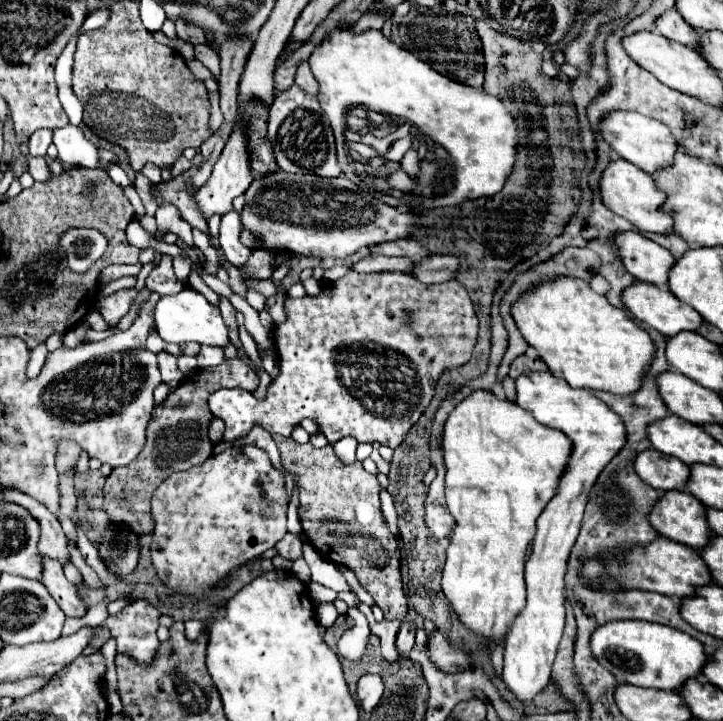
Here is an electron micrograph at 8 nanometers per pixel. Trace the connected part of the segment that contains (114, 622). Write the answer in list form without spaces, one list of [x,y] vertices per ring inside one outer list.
[[[135,600],[117,616],[109,616],[101,626],[109,628],[119,654],[129,654],[139,664],[151,664],[159,648],[155,634],[159,628],[159,616],[161,612],[147,600]]]

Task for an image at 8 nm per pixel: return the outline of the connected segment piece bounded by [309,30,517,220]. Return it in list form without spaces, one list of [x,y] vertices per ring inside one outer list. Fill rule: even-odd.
[[[351,30],[331,32],[331,36],[321,46],[317,46],[313,50],[313,54],[309,58],[309,66],[321,86],[319,102],[321,102],[321,108],[325,110],[325,114],[329,116],[337,144],[341,144],[341,140],[345,140],[343,132],[345,132],[347,110],[365,106],[367,110],[375,110],[381,114],[389,114],[389,116],[407,120],[409,124],[417,126],[425,136],[429,136],[433,142],[441,144],[449,152],[453,166],[455,166],[453,190],[449,190],[447,194],[422,198],[422,204],[414,208],[415,220],[425,210],[455,206],[465,200],[477,200],[483,196],[485,198],[495,196],[505,186],[505,180],[509,178],[513,164],[515,164],[515,156],[517,156],[517,124],[499,98],[489,96],[483,90],[475,90],[461,82],[445,78],[443,74],[429,68],[429,64],[417,60],[409,50],[403,50],[397,44],[393,44],[391,40],[387,40],[379,30],[365,30],[359,36],[355,36]]]

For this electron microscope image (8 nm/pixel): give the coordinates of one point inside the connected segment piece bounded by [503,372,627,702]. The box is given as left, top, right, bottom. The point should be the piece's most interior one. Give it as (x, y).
(598, 434)

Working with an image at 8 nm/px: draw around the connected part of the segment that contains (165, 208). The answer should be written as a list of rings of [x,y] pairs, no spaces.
[[[168,203],[159,205],[155,219],[157,223],[157,240],[160,240],[164,233],[172,232],[180,237],[189,248],[197,249],[193,241],[192,227],[182,218],[176,206]]]

